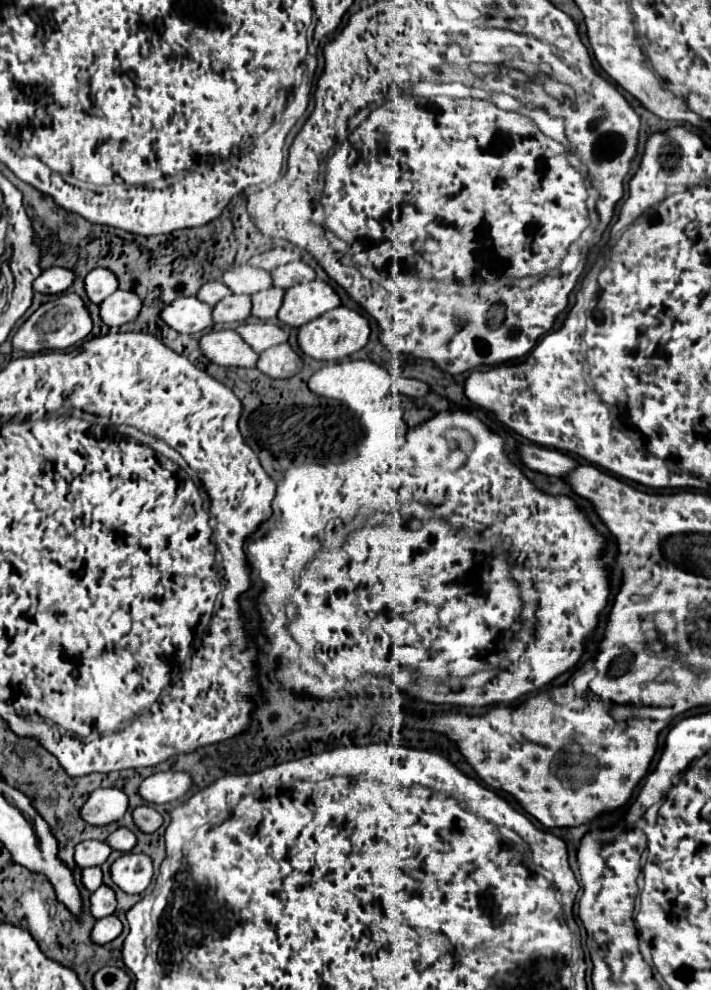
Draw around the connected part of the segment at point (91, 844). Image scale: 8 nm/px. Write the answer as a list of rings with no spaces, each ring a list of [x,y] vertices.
[[[82,841],[76,845],[76,853],[74,853],[74,859],[76,863],[86,869],[86,867],[94,867],[94,865],[102,865],[108,855],[112,853],[110,845],[104,843],[104,841]]]

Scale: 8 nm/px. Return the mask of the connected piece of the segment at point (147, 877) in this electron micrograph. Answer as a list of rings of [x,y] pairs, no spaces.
[[[124,853],[112,865],[112,881],[126,893],[142,893],[152,881],[152,859],[144,853]]]

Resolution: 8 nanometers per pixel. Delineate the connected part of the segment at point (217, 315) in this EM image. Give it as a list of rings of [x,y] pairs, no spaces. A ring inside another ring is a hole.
[[[228,295],[214,305],[214,323],[236,323],[250,317],[250,295]]]

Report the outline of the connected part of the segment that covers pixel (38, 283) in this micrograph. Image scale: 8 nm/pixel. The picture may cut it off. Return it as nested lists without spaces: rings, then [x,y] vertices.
[[[50,267],[50,269],[42,271],[40,277],[34,281],[34,291],[58,295],[58,293],[64,293],[72,285],[72,281],[74,281],[72,269]]]

